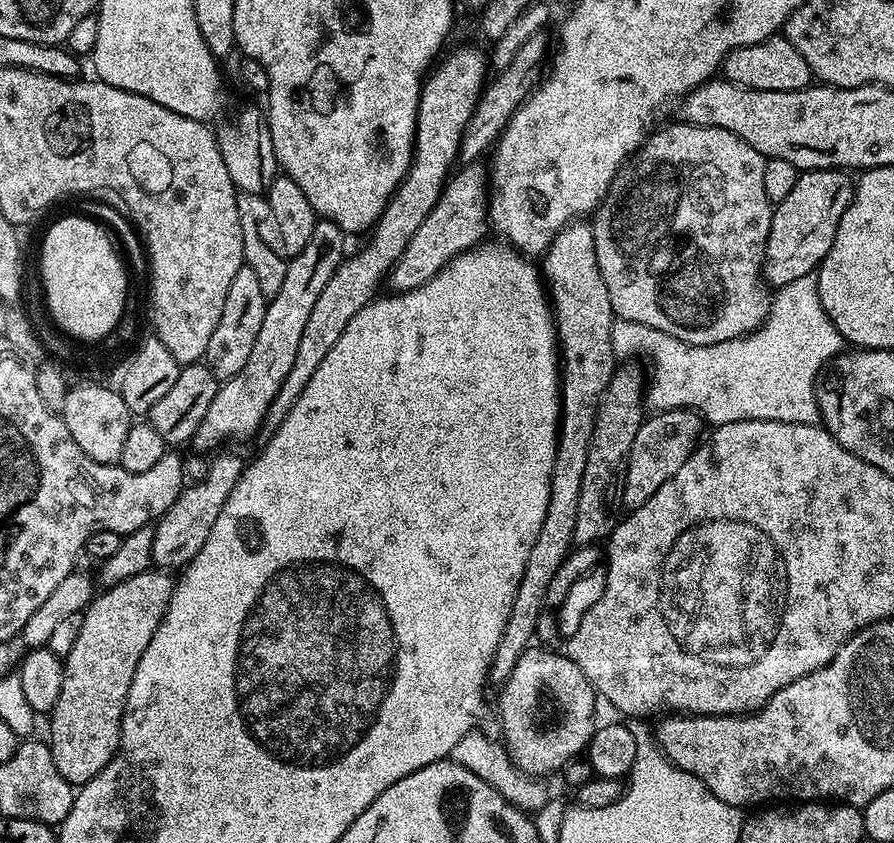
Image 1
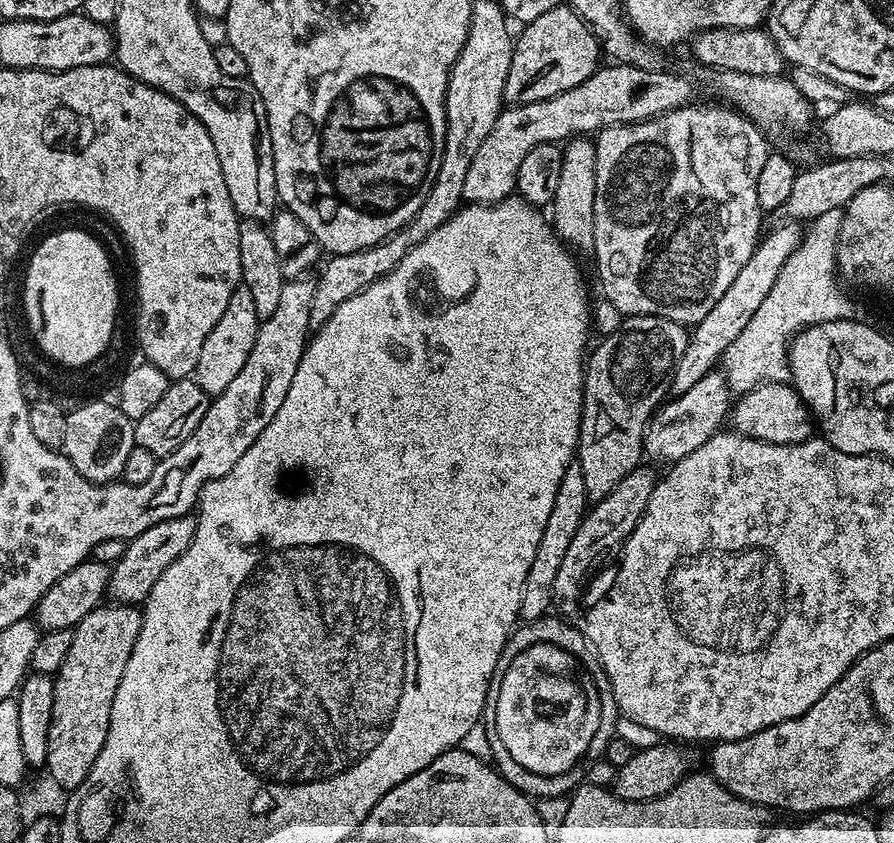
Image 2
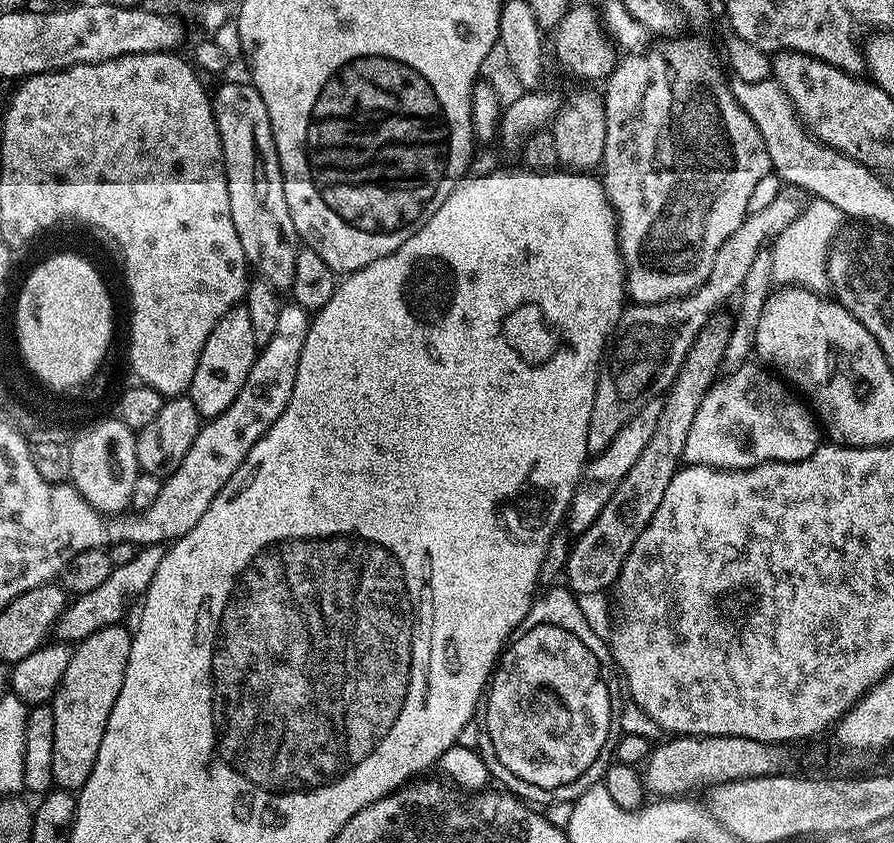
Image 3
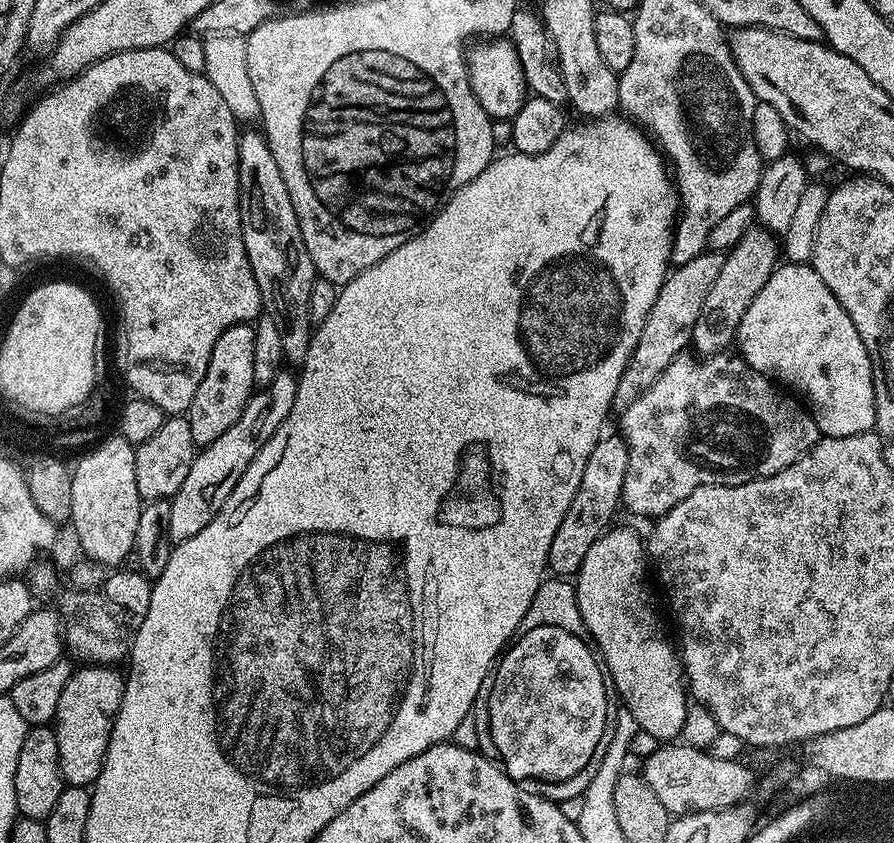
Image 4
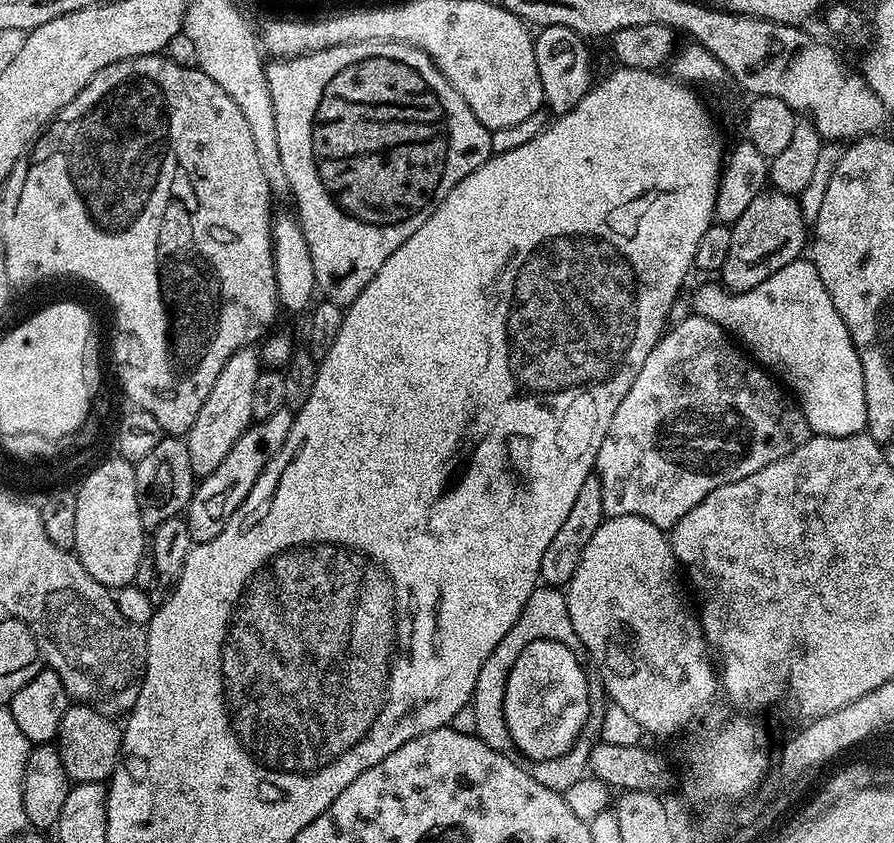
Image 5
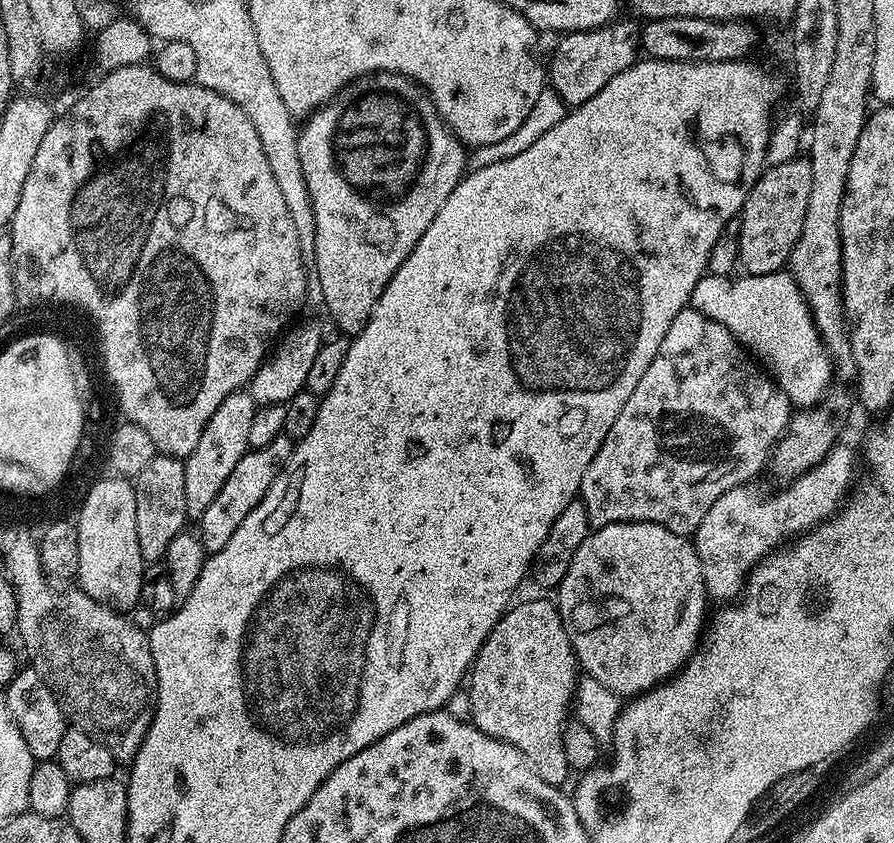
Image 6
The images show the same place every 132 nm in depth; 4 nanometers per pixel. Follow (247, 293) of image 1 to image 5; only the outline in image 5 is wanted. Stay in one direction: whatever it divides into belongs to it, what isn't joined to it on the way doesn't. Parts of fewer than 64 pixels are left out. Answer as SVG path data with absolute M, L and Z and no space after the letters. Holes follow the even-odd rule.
M252 346L238 350L226 366L222 366L222 374L218 374L210 395L206 402L202 402L202 410L198 410L198 418L194 418L194 426L190 426L186 433L190 470L198 478L214 474L214 470L218 470L218 465L226 459L226 454L230 454L234 442L238 442L238 438L242 438L244 431L254 422L254 382L261 371L260 353Z

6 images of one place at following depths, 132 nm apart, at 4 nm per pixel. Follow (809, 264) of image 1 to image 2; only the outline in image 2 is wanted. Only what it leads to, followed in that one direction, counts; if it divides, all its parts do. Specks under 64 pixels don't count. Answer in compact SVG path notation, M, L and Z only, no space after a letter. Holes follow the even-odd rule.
M796 222L781 223L781 228L776 228L772 233L765 235L757 244L754 254L750 254L750 262L738 270L738 278L730 282L730 290L714 302L714 310L702 318L689 331L688 341L686 342L686 354L678 362L678 366L672 375L672 387L670 389L672 396L681 396L690 390L690 386L695 386L708 372L713 371L723 361L726 350L738 334L742 334L743 328L750 323L750 318L758 306L762 306L762 301L766 294L770 294L770 286L774 286L774 281L778 279L778 274L782 274L782 266L794 254L794 250L800 244L802 228Z

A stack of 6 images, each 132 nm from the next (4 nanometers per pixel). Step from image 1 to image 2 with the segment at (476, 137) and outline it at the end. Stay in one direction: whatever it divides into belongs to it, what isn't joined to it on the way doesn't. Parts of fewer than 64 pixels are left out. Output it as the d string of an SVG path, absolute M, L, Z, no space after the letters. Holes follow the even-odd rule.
M567 3L546 10L546 14L534 18L534 22L523 25L519 31L520 36L518 32L512 46L510 74L506 74L505 105L554 98L566 90L574 90L574 86L586 82L601 67L602 49L596 37Z

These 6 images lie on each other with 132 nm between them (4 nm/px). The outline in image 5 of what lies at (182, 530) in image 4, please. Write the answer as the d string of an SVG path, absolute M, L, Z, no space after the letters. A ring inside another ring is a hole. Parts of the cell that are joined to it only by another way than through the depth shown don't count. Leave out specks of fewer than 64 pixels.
M282 407L274 410L274 414L270 414L265 420L253 422L244 431L242 438L234 442L230 454L226 454L226 459L218 465L218 470L214 470L214 474L203 477L192 489L192 497L186 509L186 519L190 538L195 543L210 542L210 538L218 538L218 534L222 534L234 510L238 510L246 494L254 490L254 482L258 482L258 474L262 474L270 458L274 458L274 454L282 450L282 442L286 442L286 434L290 434L293 415L291 409Z

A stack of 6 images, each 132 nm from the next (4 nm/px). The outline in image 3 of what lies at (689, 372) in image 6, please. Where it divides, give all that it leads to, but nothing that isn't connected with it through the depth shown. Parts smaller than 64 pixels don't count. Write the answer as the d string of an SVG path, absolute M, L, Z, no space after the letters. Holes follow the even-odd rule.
M745 362L740 367L731 369L727 373L728 377L725 380L723 377L713 384L702 398L702 406L698 406L698 414L694 414L694 426L690 426L690 434L686 438L683 459L685 465L705 464L711 468L729 470L753 468L759 464L772 464L775 460L782 462L801 460L814 454L814 450L820 447L822 428L817 417L810 411L809 405L771 371L765 370L759 363L756 363L757 365L752 363Z

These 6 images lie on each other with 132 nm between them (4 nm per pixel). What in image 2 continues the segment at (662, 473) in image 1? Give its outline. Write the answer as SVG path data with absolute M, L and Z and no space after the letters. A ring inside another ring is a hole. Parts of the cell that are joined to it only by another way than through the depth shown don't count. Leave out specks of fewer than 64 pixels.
M723 371L708 372L695 386L690 386L686 394L672 396L667 402L656 409L648 422L644 434L644 456L657 460L663 466L671 466L677 460L686 458L686 454L694 454L702 442L721 431L723 422L730 412L730 389Z

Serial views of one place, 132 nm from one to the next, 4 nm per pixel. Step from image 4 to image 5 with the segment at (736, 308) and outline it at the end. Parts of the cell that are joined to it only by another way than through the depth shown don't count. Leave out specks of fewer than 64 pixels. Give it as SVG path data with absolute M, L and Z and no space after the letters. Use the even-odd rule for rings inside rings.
M765 190L747 207L734 225L731 225L729 257L720 271L721 283L728 291L745 292L764 282L771 274L777 273L782 266L799 259L808 242L808 224L801 212L799 199L784 192Z

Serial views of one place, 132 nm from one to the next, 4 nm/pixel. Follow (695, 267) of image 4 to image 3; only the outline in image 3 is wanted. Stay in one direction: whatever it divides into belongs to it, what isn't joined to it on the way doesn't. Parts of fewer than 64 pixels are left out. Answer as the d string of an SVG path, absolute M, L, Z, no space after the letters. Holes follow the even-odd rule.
M784 184L778 190L774 202L757 212L749 212L748 217L722 242L721 249L714 256L714 266L710 266L710 274L702 286L698 286L689 296L679 296L676 300L667 300L657 304L632 304L625 307L620 315L620 321L616 324L616 331L610 340L610 347L604 353L604 359L600 361L600 373L596 379L596 389L594 390L594 410L590 410L590 430L586 430L586 446L589 453L595 454L606 450L610 442L614 442L618 430L646 406L646 402L663 397L672 383L676 381L678 370L686 358L686 354L692 349L692 343L698 338L698 334L706 326L710 317L717 315L720 308L728 299L735 297L739 293L742 282L746 278L746 270L754 263L754 258L758 258L760 252L765 251L766 245L775 240L794 218L803 210L806 203L806 193L798 186Z

